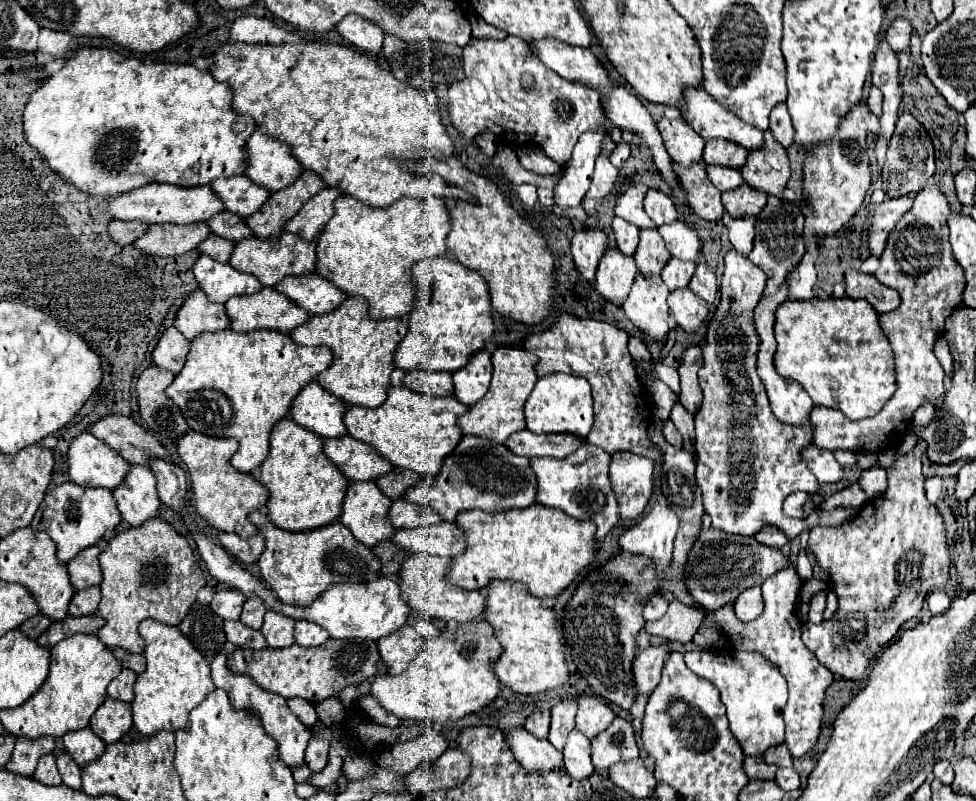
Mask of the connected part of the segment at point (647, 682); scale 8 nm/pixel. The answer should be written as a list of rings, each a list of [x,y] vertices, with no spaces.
[[[656,643],[638,653],[638,657],[634,659],[634,669],[632,669],[634,677],[636,677],[638,695],[648,697],[656,689],[656,685],[660,683],[664,659],[668,659],[670,651],[672,649],[668,645]]]

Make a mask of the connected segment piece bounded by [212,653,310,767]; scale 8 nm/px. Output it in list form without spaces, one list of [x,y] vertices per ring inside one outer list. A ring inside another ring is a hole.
[[[220,653],[214,657],[212,661],[212,679],[214,685],[224,689],[228,693],[228,697],[232,699],[232,705],[238,709],[248,709],[248,711],[256,711],[256,715],[260,715],[264,729],[270,737],[274,737],[278,741],[280,747],[280,759],[288,765],[288,767],[298,767],[304,765],[304,751],[306,745],[310,741],[310,729],[296,717],[292,715],[292,711],[286,705],[286,699],[276,695],[276,693],[268,693],[264,691],[258,683],[252,681],[252,677],[244,675],[244,673],[234,673],[226,667],[226,653]]]

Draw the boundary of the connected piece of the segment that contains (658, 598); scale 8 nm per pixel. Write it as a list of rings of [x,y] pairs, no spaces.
[[[654,595],[648,599],[646,607],[644,607],[644,619],[646,621],[656,621],[660,619],[668,609],[668,601],[662,595]]]

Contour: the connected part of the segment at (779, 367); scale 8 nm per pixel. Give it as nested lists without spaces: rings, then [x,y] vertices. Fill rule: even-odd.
[[[812,299],[812,301],[786,301],[776,311],[776,371],[782,377],[800,383],[816,405],[840,409],[848,419],[858,421],[876,415],[896,391],[896,371],[892,347],[884,335],[878,313],[864,299]]]

